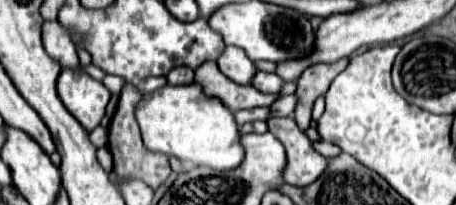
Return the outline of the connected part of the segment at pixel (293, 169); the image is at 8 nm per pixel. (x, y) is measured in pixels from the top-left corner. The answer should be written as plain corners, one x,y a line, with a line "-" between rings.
285,117
285,119
269,119
267,121
269,125
269,131
283,143
285,147
285,155
287,155
287,165
285,165
285,183
289,185
297,185
297,187
305,187
309,183
313,183
321,171
325,171
327,167
327,159
323,155
319,155
313,147
311,147
311,141
305,137
305,133
293,123
291,117

